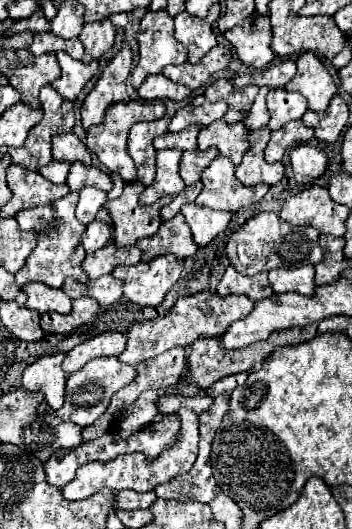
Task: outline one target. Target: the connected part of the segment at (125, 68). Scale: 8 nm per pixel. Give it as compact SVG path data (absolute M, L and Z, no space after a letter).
M123 40L121 50L107 64L95 88L87 94L81 106L81 124L85 130L89 130L93 124L103 122L109 104L129 102L129 96L125 92L125 80L131 74L131 66L133 66L133 56L129 50L129 42Z

